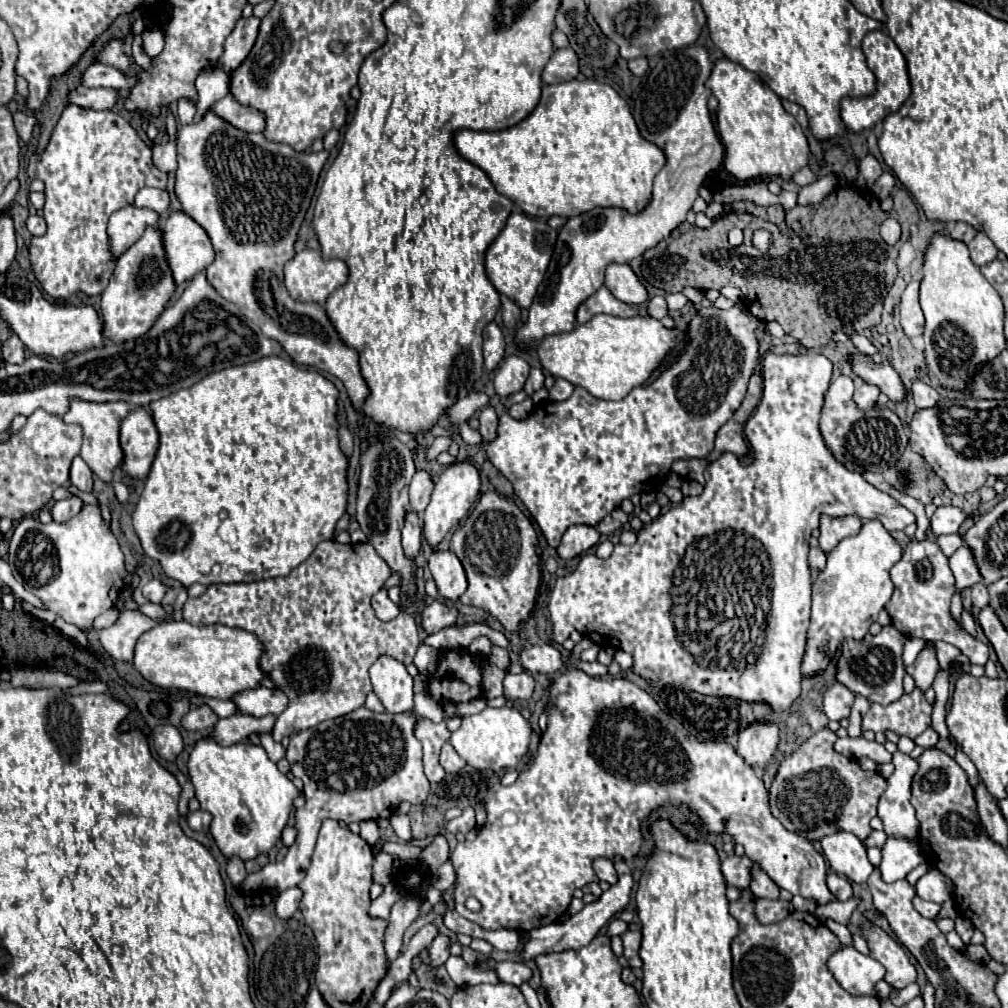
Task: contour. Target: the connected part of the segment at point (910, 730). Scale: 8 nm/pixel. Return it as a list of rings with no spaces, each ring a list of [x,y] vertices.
[[[916,687],[912,693],[904,693],[890,705],[872,703],[862,719],[862,731],[894,731],[896,735],[914,739],[930,727],[930,715],[932,705]]]

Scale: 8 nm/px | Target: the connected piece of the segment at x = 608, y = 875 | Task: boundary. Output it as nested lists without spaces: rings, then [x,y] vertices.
[[[598,857],[598,859],[594,859],[592,865],[594,865],[594,871],[596,871],[598,879],[604,879],[608,883],[616,883],[618,875],[616,875],[616,869],[614,869],[614,865],[608,857]]]

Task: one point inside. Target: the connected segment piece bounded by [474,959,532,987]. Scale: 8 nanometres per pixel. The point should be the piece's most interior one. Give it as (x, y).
(508, 972)

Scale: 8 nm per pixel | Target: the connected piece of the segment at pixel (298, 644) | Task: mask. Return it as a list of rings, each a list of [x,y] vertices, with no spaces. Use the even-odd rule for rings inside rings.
[[[334,539],[322,541],[314,553],[290,571],[286,577],[262,579],[252,583],[230,583],[230,585],[210,585],[206,593],[198,599],[188,599],[184,605],[184,619],[194,625],[224,623],[228,627],[240,627],[244,631],[256,633],[264,643],[262,669],[278,689],[288,695],[288,709],[278,715],[272,737],[280,741],[284,735],[310,729],[322,721],[342,717],[364,705],[366,695],[372,691],[368,669],[380,655],[392,655],[402,663],[410,665],[414,653],[420,645],[418,627],[412,615],[398,615],[392,621],[380,621],[372,607],[370,597],[382,589],[384,581],[390,577],[392,569],[378,557],[376,549],[370,543],[350,543],[340,545]]]

